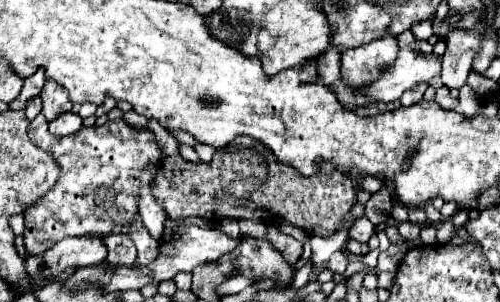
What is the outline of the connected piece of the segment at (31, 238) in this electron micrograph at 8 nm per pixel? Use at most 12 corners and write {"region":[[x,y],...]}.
{"region":[[123,119],[27,135],[61,167],[23,213],[27,255],[127,233],[139,173],[163,159]]}

